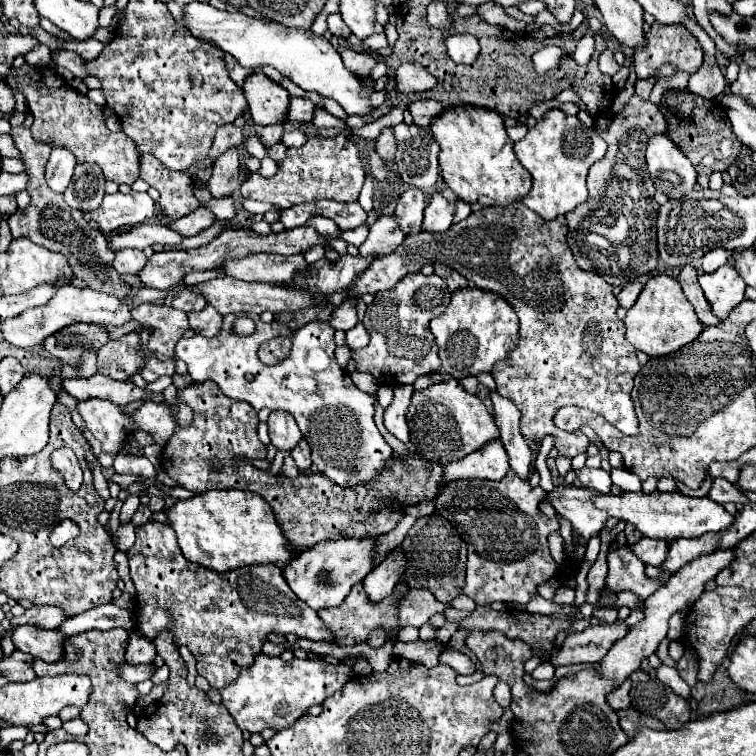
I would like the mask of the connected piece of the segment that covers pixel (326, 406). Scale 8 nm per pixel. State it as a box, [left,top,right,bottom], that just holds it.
[176,314,394,488]

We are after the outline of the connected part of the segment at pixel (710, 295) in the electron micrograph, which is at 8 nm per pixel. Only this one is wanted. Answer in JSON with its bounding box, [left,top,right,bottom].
[698,264,748,322]

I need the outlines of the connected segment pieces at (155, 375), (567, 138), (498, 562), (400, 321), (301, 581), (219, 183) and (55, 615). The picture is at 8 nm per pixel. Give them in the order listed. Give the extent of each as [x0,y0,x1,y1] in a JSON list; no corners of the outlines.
[[140,356,174,382],[514,110,608,220],[436,470,574,606],[352,274,450,386],[284,538,378,606],[208,146,242,198],[12,606,70,628]]

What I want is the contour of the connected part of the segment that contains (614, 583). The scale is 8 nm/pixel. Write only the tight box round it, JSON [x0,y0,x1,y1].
[600,544,662,600]

